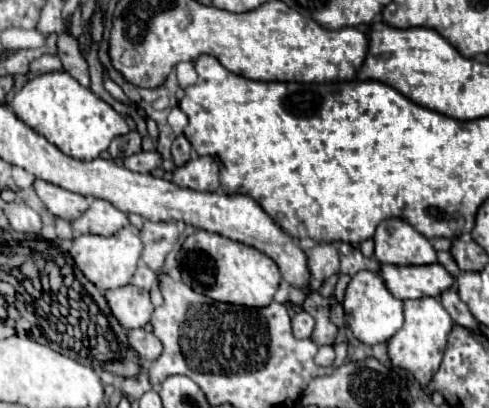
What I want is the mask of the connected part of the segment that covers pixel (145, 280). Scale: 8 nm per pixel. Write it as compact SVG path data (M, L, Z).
M141 263L141 265L137 267L137 271L135 271L131 283L133 283L135 287L141 287L141 289L149 291L149 289L157 283L157 275L155 275L151 269L147 269L147 265Z

